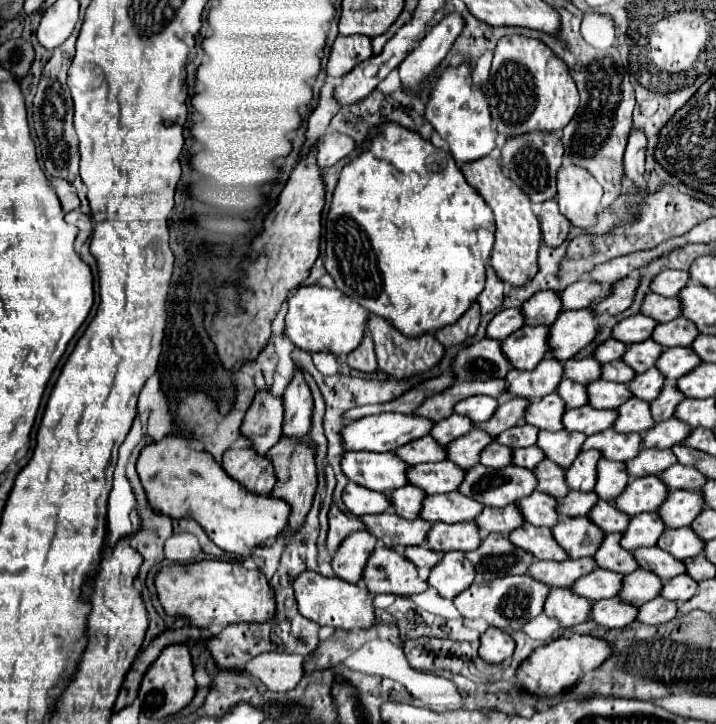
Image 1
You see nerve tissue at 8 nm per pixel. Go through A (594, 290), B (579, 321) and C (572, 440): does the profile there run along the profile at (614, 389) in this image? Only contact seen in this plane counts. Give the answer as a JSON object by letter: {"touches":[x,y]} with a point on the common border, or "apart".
{"A":"apart","B":"apart","C":"apart"}

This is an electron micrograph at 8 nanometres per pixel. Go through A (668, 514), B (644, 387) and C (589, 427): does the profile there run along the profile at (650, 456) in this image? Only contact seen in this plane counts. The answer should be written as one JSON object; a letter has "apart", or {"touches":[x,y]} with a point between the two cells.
{"A":"apart","B":"apart","C":"apart"}

